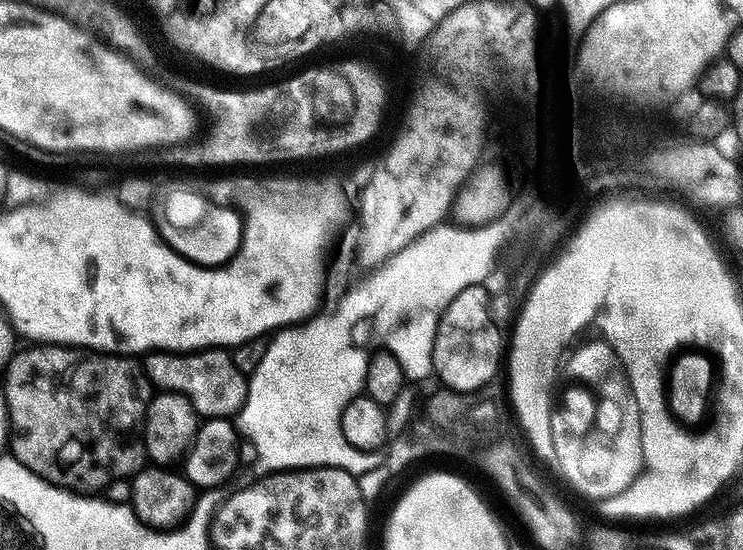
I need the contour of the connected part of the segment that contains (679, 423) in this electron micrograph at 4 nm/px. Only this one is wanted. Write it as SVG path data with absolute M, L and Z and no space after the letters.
M684 350L675 355L672 360L662 366L660 393L664 404L665 414L668 421L673 423L672 428L676 432L684 432L684 436L708 436L712 428L716 428L718 423L718 386L720 385L720 369L716 366L708 368L704 360L700 360L701 353L696 350Z

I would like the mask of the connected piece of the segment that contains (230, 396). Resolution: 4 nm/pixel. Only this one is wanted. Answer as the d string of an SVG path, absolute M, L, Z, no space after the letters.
M206 348L195 352L170 352L157 350L143 357L142 367L153 389L160 392L177 392L182 394L194 406L197 417L200 418L232 418L240 411L246 402L248 393L248 376L240 373L240 368L228 357L229 353L222 348Z

